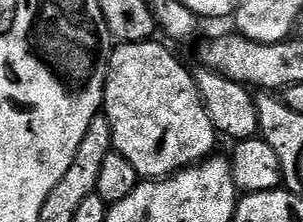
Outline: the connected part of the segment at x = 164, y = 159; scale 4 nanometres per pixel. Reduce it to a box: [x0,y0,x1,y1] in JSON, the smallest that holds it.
[102,40,217,179]

